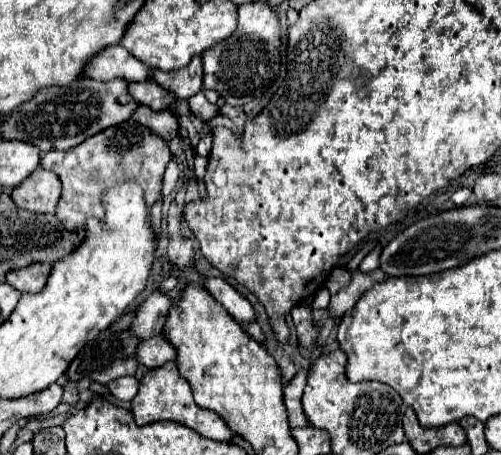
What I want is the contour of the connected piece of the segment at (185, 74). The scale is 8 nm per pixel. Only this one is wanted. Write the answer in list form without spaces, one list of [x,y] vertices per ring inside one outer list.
[[[194,56],[182,70],[152,70],[152,80],[178,100],[186,100],[202,90],[202,58]]]

